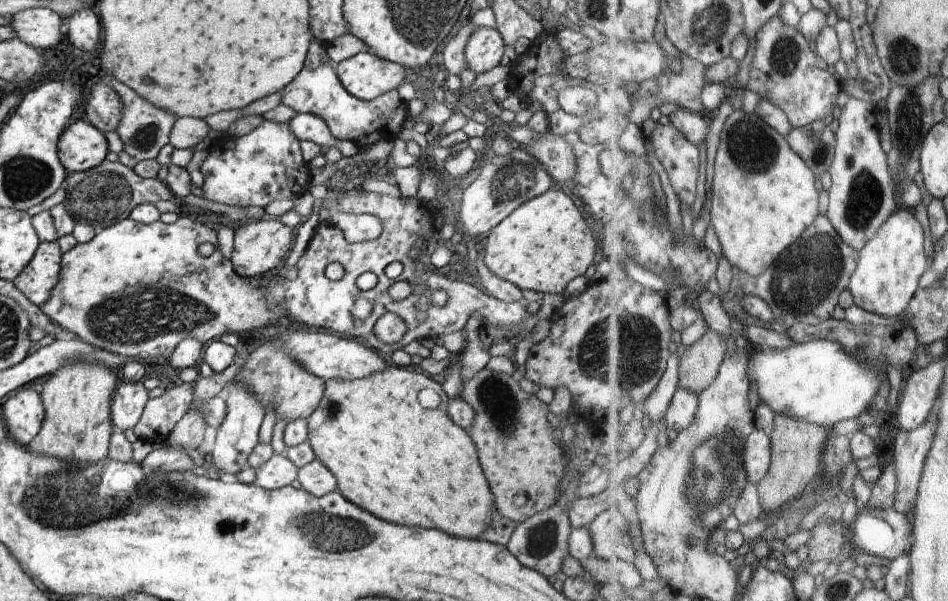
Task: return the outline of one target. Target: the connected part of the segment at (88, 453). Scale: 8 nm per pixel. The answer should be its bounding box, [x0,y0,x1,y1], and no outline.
[29,361,120,462]

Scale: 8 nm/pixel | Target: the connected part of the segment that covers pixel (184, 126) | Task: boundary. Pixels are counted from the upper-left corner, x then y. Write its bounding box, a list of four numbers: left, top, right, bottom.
[169,117,213,149]

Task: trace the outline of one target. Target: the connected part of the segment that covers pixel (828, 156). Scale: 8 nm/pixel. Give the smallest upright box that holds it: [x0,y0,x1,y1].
[788,120,838,178]

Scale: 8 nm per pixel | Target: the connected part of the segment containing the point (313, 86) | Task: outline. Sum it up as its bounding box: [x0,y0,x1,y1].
[281,38,409,152]

